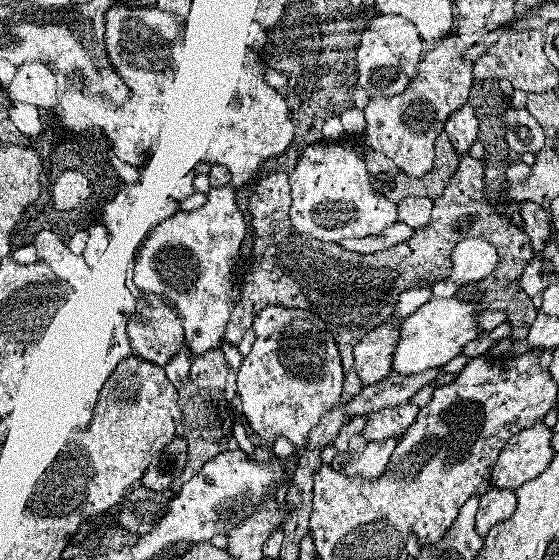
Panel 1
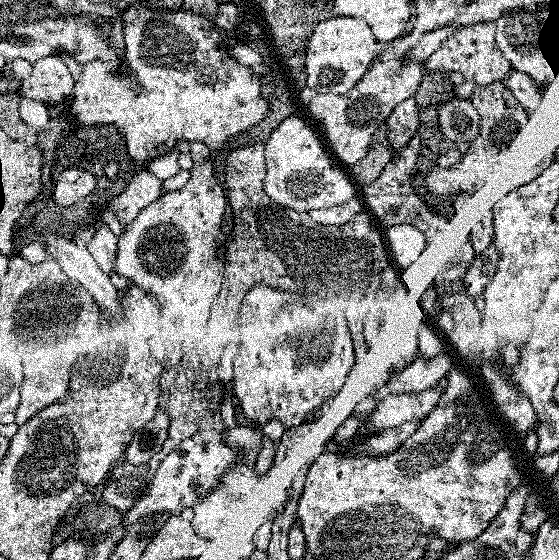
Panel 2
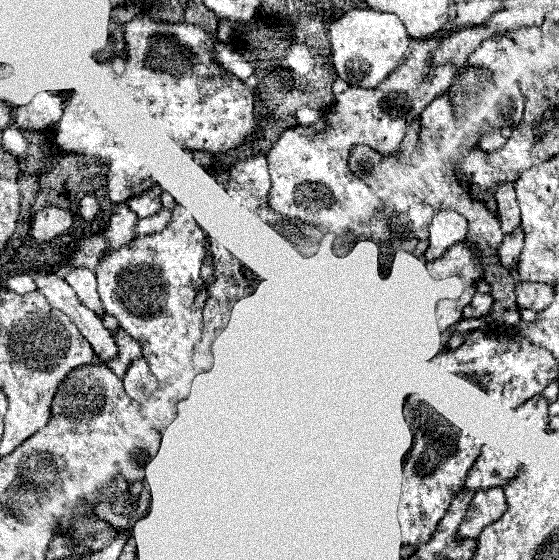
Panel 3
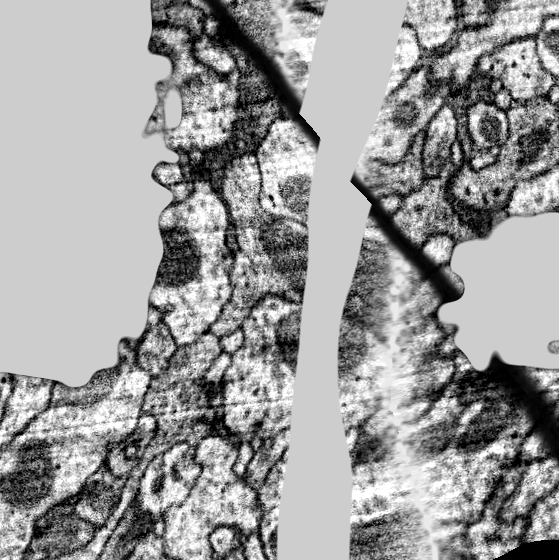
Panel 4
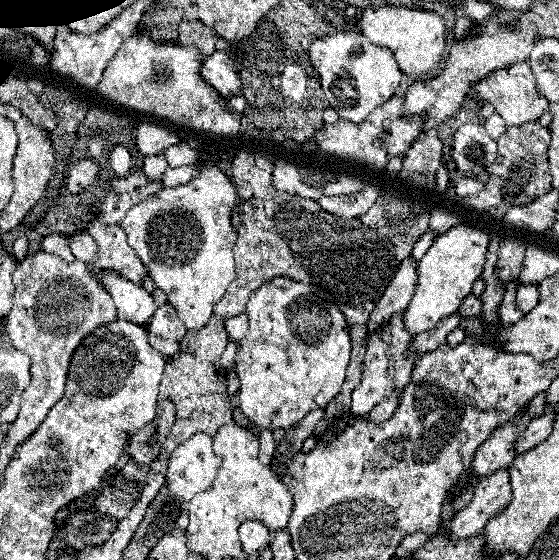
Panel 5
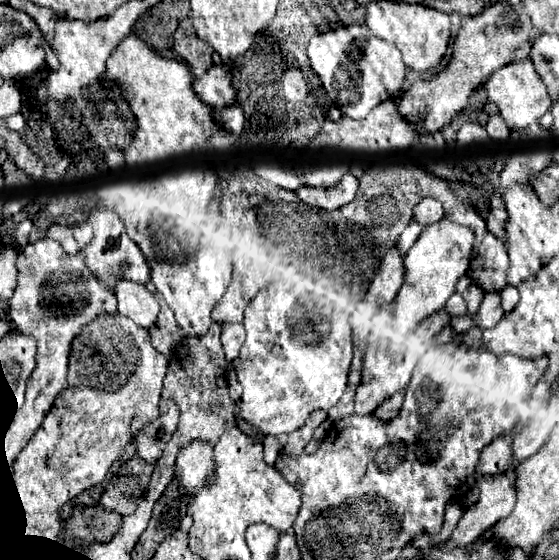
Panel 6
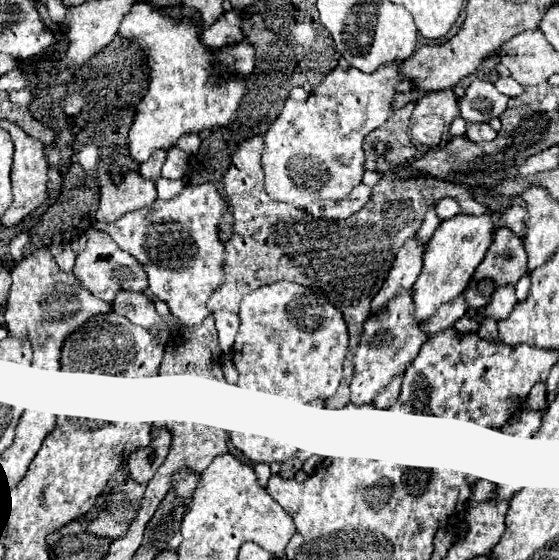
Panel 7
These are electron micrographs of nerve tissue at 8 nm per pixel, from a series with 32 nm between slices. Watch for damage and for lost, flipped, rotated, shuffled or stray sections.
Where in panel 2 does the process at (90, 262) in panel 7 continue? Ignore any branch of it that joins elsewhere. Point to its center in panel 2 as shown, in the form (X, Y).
(103, 247)

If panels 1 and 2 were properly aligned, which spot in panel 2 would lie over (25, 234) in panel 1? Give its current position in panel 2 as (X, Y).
(26, 229)

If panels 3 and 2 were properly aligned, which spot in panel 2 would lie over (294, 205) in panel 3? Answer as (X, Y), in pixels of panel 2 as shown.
(285, 192)

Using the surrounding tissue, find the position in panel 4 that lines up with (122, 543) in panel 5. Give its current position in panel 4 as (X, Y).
(99, 549)

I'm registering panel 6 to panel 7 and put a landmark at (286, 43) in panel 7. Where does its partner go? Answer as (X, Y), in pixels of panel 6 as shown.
(276, 100)

